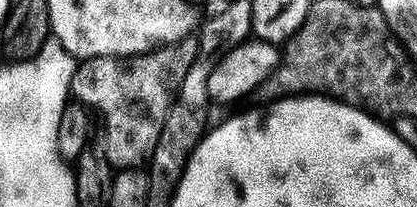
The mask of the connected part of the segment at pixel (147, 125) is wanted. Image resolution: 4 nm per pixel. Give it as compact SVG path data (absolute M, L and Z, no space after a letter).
M190 37L180 39L178 43L166 43L164 47L155 47L152 51L145 51L141 55L108 55L107 57L95 57L94 59L80 60L73 68L73 76L69 82L69 89L72 98L76 102L84 105L86 108L94 109L98 107L101 115L105 118L105 155L103 151L103 159L110 168L124 169L126 167L140 168L142 165L148 164L149 159L153 156L155 145L159 141L159 133L163 133L163 125L167 121L167 113L171 109L171 105L177 99L179 87L183 85L183 79L187 77L187 69L191 69L191 65L195 61L199 50L199 43L196 38Z

